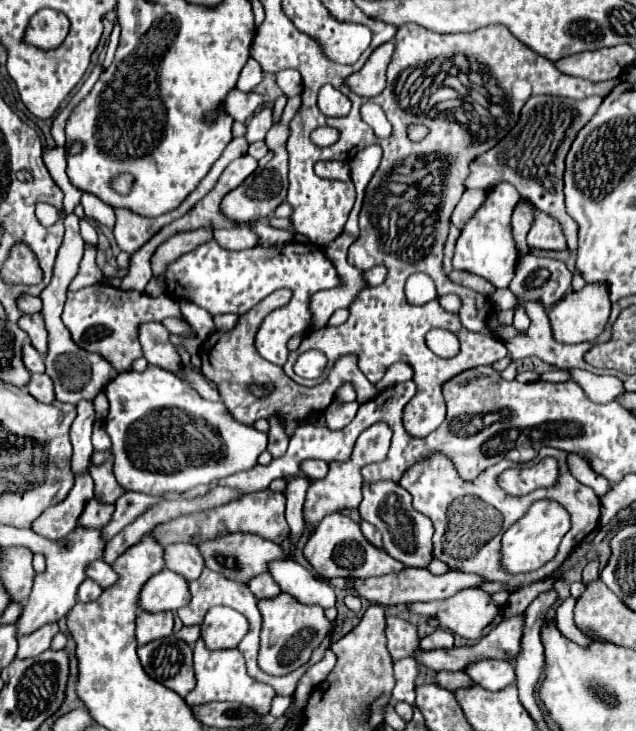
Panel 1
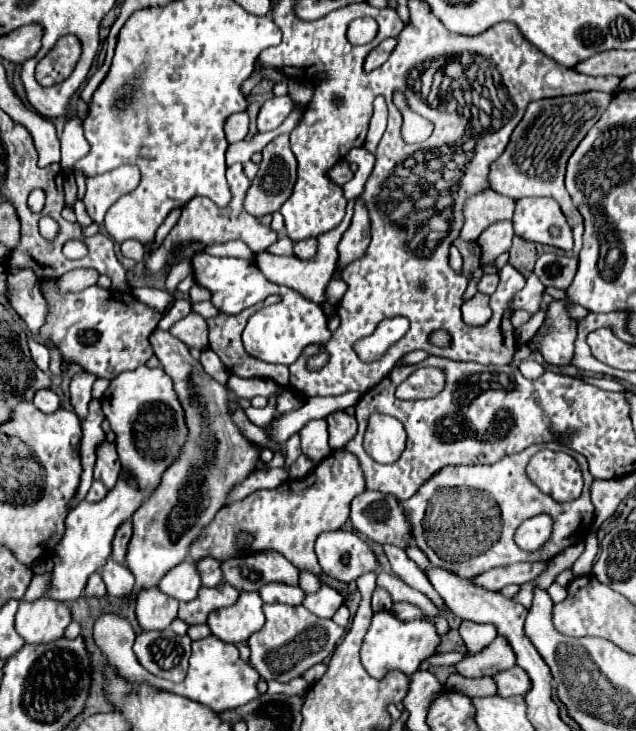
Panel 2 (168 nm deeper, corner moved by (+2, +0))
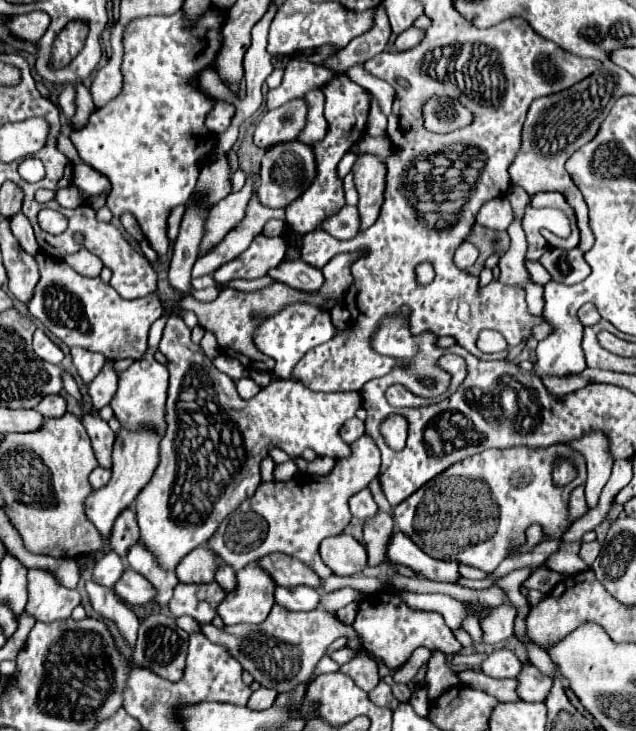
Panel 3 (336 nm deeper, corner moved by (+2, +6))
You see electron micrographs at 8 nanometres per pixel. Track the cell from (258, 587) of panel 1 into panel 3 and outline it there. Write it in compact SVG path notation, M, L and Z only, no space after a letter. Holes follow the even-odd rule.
M278 586L276 588L276 604L284 606L288 610L294 610L294 612L300 612L300 610L308 612L308 610L318 608L320 592L312 590L312 588L304 588L304 586L298 586L298 588Z

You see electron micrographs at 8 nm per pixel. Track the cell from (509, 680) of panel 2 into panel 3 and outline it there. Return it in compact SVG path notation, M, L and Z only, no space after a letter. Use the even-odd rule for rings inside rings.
M536 666L522 668L518 676L518 694L526 702L544 702L552 688L552 678L544 676Z

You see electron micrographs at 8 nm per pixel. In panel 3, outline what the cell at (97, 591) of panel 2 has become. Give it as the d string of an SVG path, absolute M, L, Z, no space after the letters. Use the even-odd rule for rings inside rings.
M104 554L104 558L100 558L92 570L94 574L94 582L102 584L102 586L114 586L120 580L120 574L124 574L126 564L118 554Z

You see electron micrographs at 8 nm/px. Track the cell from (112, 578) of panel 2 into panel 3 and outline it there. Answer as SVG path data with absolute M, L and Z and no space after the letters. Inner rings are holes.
M128 568L124 572L124 576L116 582L114 592L128 604L136 604L136 606L144 606L154 602L156 598L156 588L150 586L150 582L142 576L136 574L132 568Z

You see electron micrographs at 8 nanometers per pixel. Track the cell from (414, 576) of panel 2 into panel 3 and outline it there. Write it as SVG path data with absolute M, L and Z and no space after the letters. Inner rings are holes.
M472 616L472 620L464 620L464 630L472 636L472 640L474 642L478 642L478 644L482 644L484 640L482 640L482 628L480 628L480 624L476 624L476 618Z

